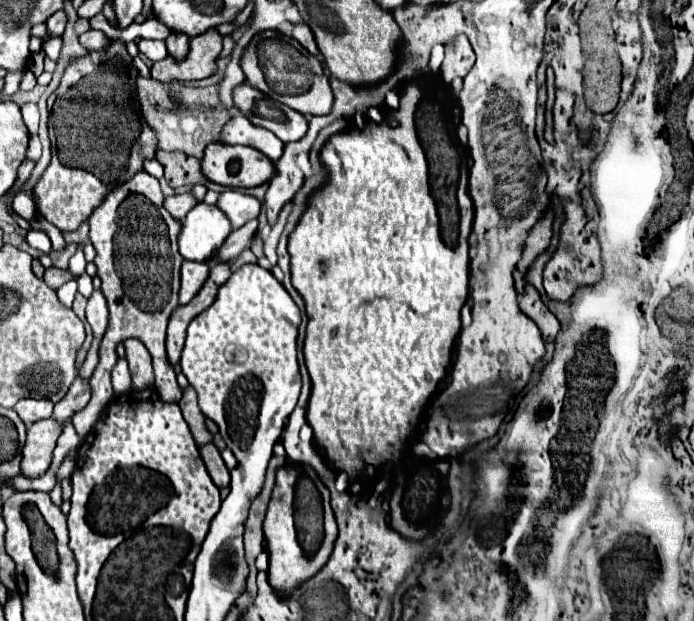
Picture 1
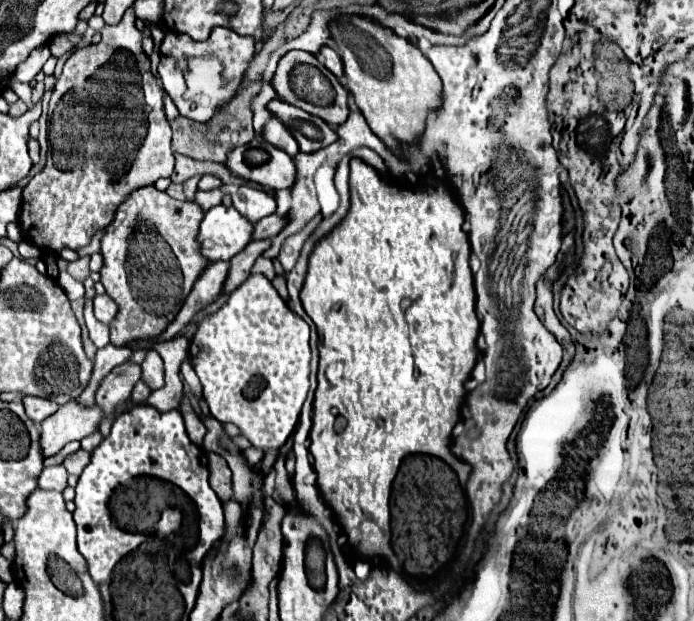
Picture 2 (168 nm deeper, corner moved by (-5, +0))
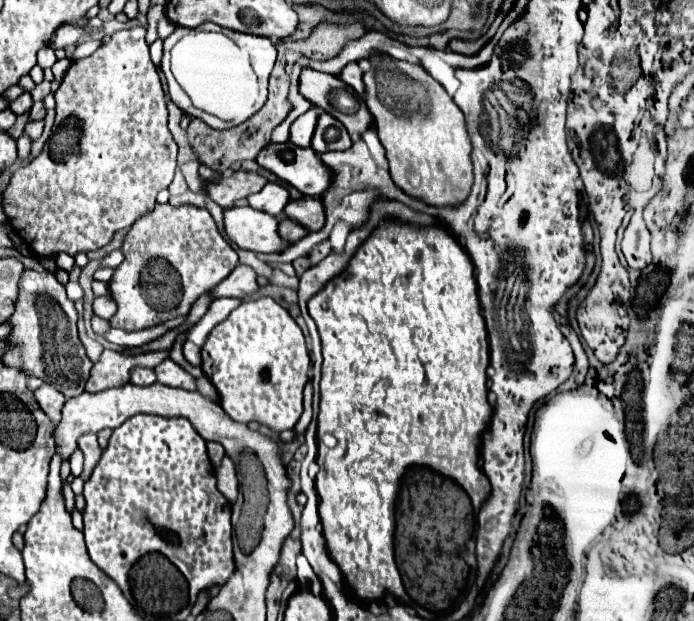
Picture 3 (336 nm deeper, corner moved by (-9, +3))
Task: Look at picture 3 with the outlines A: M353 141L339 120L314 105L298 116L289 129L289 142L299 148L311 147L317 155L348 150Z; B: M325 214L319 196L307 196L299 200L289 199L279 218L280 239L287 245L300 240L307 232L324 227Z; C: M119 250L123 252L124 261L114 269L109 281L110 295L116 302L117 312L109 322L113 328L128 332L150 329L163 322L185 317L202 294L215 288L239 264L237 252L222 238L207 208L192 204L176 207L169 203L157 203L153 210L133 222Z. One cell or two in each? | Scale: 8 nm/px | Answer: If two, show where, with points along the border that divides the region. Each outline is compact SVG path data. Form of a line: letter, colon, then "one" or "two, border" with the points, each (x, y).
A: two, border (322, 110), (316, 117), (315, 125), (312, 128), (311, 146)
B: two, border (280, 217), (284, 216), (296, 221), (307, 231)
C: one

